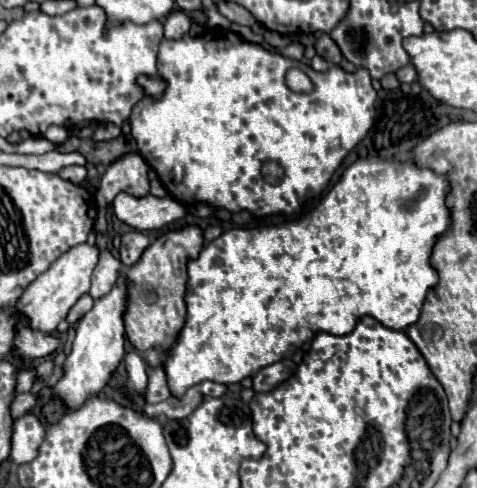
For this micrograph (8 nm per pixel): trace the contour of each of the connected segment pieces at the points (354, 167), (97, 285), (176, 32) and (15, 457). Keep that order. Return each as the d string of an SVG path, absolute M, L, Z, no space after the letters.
M379 156L373 158L361 158L353 162L341 176L341 180L331 188L331 192L317 204L315 210L307 212L305 216L299 216L297 220L289 220L281 226L271 226L271 228L253 228L253 230L243 230L243 228L233 228L213 242L205 244L199 258L189 262L189 284L187 284L187 294L185 294L185 304L189 300L189 312L185 320L185 328L179 334L177 344L169 352L169 360L165 364L169 388L175 396L181 396L187 388L201 384L205 380L219 382L219 384L235 384L241 382L243 378L255 376L261 368L287 360L295 354L297 348L301 348L307 340L311 340L317 332L329 332L329 334L349 334L357 320L363 316L373 316L381 324L393 330L407 330L413 326L419 316L421 308L427 298L427 290L435 288L439 282L437 270L431 266L431 254L435 242L451 228L451 208L447 206L447 196L451 192L451 182L447 174L437 174L431 168L419 168L415 160L385 160Z
M103 250L101 256L99 256L99 264L93 270L93 282L91 282L89 294L95 300L105 296L109 292L109 288L113 288L119 270L121 270L121 262L115 256L111 256L109 252Z
M181 10L171 12L165 20L165 38L173 38L173 40L181 38L183 34L189 32L191 24L193 24L193 20L185 12L181 12Z
M25 414L23 418L13 422L13 436L11 436L11 460L15 464L25 464L37 456L37 448L45 438L43 422L33 416Z

